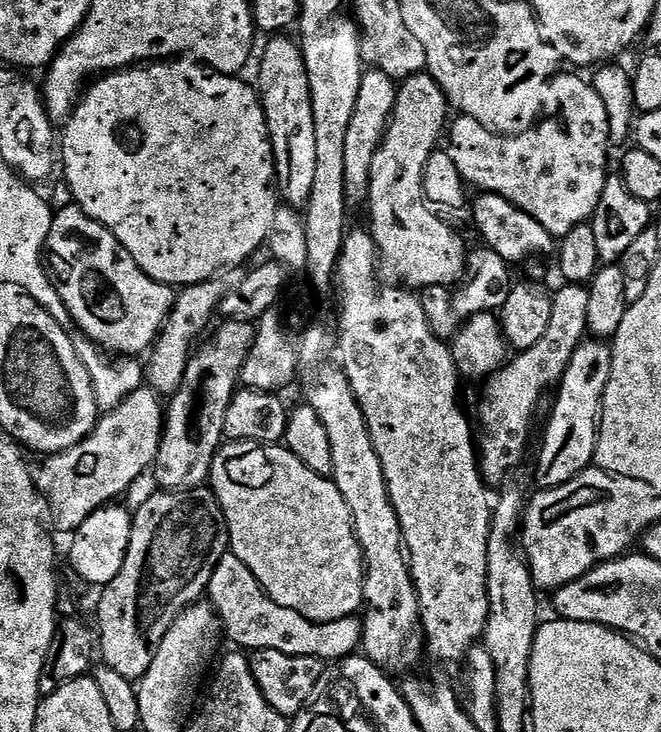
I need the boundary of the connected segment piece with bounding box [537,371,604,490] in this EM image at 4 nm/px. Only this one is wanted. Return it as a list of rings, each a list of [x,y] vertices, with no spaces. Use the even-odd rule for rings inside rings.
[[[565,371],[561,385],[572,388],[574,391],[569,394],[569,400],[560,398],[554,404],[552,423],[549,424],[548,430],[552,434],[558,431],[562,433],[562,444],[551,458],[545,474],[538,480],[537,487],[542,490],[565,485],[566,482],[572,481],[580,475],[593,463],[596,443],[599,440],[599,420],[603,416],[603,381],[594,378],[592,382],[584,382],[584,374],[580,374],[580,372],[570,374]]]

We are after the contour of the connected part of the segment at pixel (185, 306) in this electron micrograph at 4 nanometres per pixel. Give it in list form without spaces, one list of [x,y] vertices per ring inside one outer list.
[[[219,280],[204,281],[201,284],[187,285],[183,287],[178,293],[175,306],[172,308],[171,314],[168,316],[167,322],[161,329],[160,335],[157,337],[155,344],[149,353],[149,362],[146,362],[145,377],[147,385],[161,397],[166,396],[175,397],[184,386],[184,380],[188,374],[188,366],[192,359],[194,342],[199,338],[200,334],[209,326],[213,316],[217,315],[220,303],[223,300],[228,286]]]

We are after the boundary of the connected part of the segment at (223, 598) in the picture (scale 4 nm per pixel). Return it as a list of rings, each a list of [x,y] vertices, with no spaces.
[[[235,558],[221,560],[216,567],[216,575],[208,583],[206,596],[220,618],[227,639],[229,636],[234,643],[241,644],[241,646],[236,645],[241,649],[248,648],[244,650],[288,648],[288,640],[296,640],[296,636],[304,636],[304,632],[300,632],[300,628],[304,628],[307,620],[308,628],[316,625],[315,620],[309,620],[307,616],[298,614],[273,600],[256,580],[256,576],[251,570],[241,560]]]

